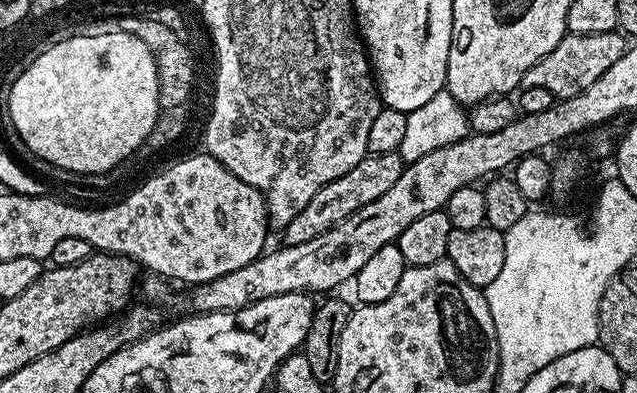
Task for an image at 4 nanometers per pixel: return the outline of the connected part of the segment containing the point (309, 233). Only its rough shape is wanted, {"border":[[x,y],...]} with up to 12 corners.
{"border":[[397,151],[365,159],[323,185],[284,227],[303,245],[383,197],[407,164]]}

